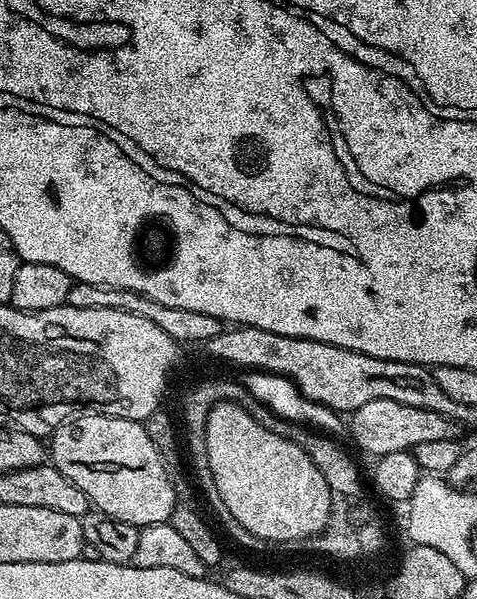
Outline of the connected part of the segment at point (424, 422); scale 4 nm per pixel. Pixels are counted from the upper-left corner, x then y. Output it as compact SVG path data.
M368 401L368 405L360 405L360 409L349 416L348 431L351 436L354 434L360 450L377 457L384 453L410 451L424 441L455 438L460 428L448 417L432 413L432 409L416 409L412 405L400 405L400 401Z

